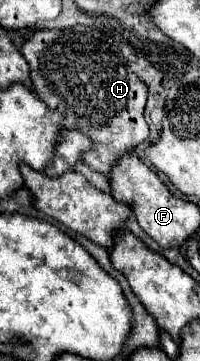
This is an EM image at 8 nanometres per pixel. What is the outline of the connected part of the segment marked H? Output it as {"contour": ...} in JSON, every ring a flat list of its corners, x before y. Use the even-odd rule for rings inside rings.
{"contour":[[81,25,71,29,37,29,33,37,25,41,21,53,25,53,25,59,29,61,33,87,39,99,51,111,59,111,65,117,65,129,77,129,89,135,89,139,93,141,93,151,85,153,83,157,83,161,93,171,109,175,121,155,135,151,137,145,141,145,149,137,149,125,145,121,145,103,149,87,129,69,119,47,115,47,113,39,103,31]]}

